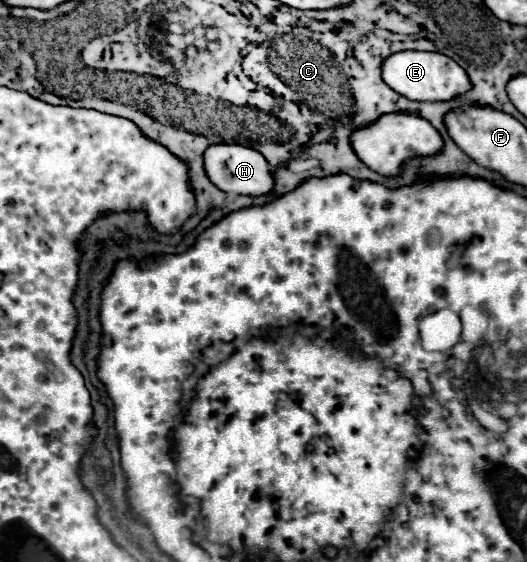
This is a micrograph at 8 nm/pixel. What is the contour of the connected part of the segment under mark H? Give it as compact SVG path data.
M209 144L207 150L203 152L203 166L205 166L207 178L223 192L261 196L261 194L269 194L273 190L273 178L271 178L269 164L251 146L243 146L243 144Z

